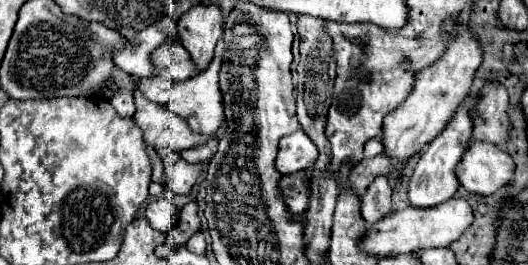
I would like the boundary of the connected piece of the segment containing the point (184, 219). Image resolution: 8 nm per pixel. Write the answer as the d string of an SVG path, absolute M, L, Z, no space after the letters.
M189 201L179 215L179 221L175 225L175 229L171 229L171 235L167 237L167 241L171 241L173 245L185 245L185 241L189 237L193 237L195 233L201 231L201 219L199 219L199 207L197 201Z

